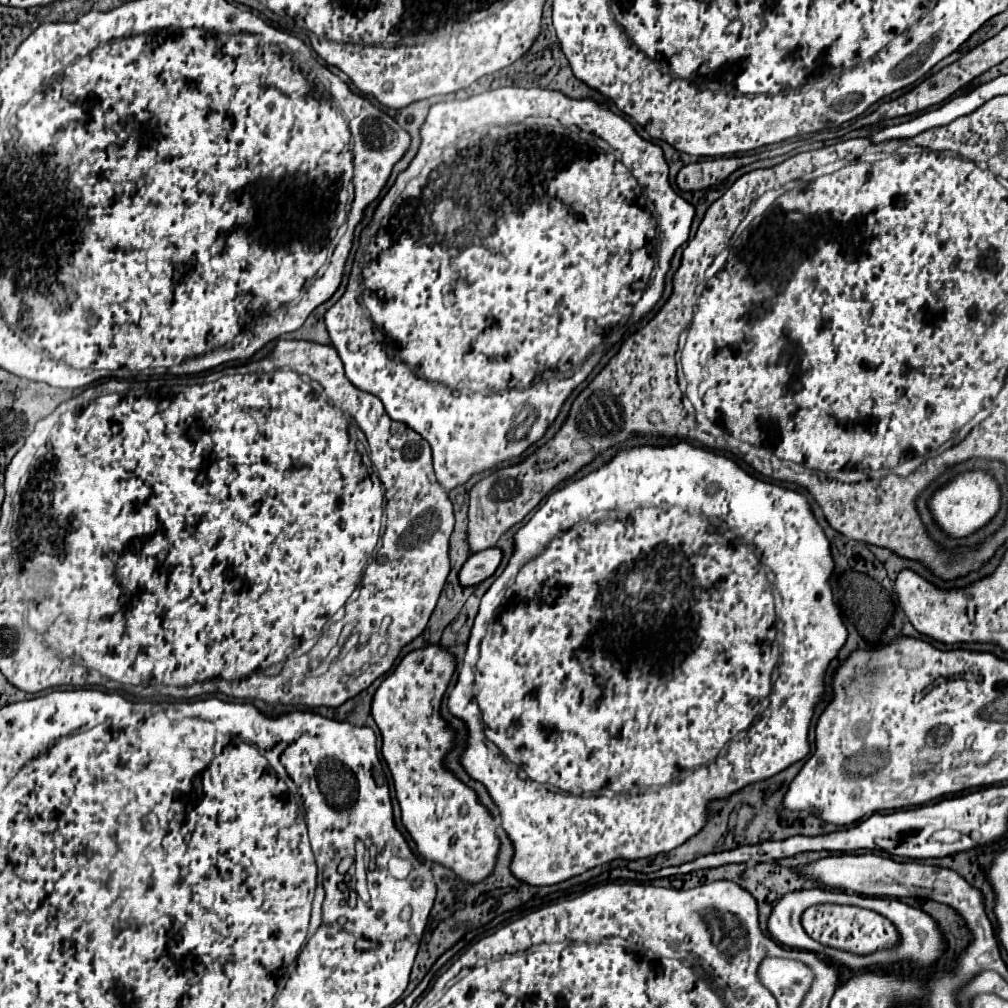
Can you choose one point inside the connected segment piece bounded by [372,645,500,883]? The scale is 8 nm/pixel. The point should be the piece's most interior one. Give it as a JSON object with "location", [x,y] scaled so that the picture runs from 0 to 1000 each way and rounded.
{"location":[439,810]}

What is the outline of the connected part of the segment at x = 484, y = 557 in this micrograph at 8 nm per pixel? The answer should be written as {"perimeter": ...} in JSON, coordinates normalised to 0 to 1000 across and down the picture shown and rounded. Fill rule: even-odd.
{"perimeter":[[[486,543],[486,545],[472,549],[472,551],[466,551],[466,555],[458,561],[458,564],[454,568],[456,580],[458,582],[474,580],[476,576],[484,574],[492,566],[496,557],[498,557],[498,547],[492,543]]]}

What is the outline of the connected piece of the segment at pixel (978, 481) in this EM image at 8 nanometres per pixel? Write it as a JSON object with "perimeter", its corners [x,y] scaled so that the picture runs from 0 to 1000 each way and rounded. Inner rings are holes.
{"perimeter":[[[966,465],[966,467],[958,467],[958,469],[952,469],[948,473],[944,473],[938,481],[935,481],[933,485],[929,485],[921,493],[921,505],[925,509],[927,519],[940,533],[956,535],[956,533],[964,531],[966,527],[974,525],[976,521],[982,519],[982,515],[992,505],[992,495],[994,495],[992,479],[980,467]]]}

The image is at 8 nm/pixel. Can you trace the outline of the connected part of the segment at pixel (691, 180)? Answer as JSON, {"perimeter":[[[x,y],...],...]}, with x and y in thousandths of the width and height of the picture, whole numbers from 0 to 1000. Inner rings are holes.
{"perimeter":[[[710,156],[677,166],[671,174],[675,189],[694,189],[718,180],[732,166],[740,164],[738,156]]]}

